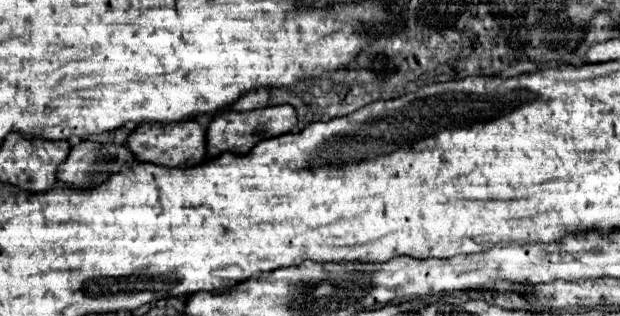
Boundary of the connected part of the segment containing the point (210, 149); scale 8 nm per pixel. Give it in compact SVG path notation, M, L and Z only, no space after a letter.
M268 106L260 110L250 110L250 112L216 112L208 132L206 132L206 152L208 158L214 158L222 152L234 152L234 154L248 154L260 140L274 138L288 134L296 124L296 114L292 106Z

